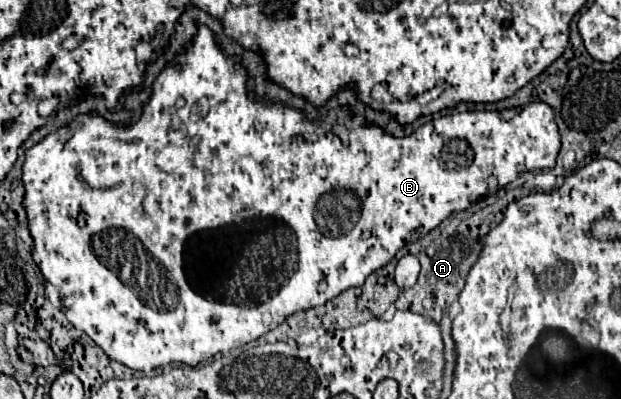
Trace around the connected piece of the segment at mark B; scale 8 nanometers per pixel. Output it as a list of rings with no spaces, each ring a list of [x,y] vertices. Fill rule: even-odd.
[[[206,26],[198,28],[196,38],[192,40],[192,48],[176,60],[180,62],[180,66],[166,66],[156,78],[154,96],[144,106],[142,118],[132,128],[116,128],[110,122],[88,114],[82,124],[74,124],[74,128],[62,128],[32,146],[26,152],[24,162],[24,206],[28,212],[28,228],[34,238],[34,262],[40,266],[44,278],[60,288],[64,300],[62,310],[66,318],[78,330],[86,332],[112,360],[118,360],[132,370],[162,368],[170,362],[196,366],[218,352],[238,348],[256,340],[256,324],[262,322],[264,312],[272,314],[274,324],[282,324],[294,312],[322,306],[328,300],[336,298],[340,292],[362,286],[372,272],[396,258],[398,250],[406,242],[414,242],[420,236],[426,236],[452,212],[462,212],[470,208],[472,202],[494,194],[500,186],[516,180],[522,172],[554,168],[560,150],[560,132],[554,120],[554,112],[544,102],[530,102],[510,120],[504,120],[498,112],[476,110],[464,114],[450,114],[424,124],[406,138],[392,138],[384,134],[382,128],[368,128],[364,126],[364,120],[360,116],[352,116],[352,128],[344,138],[332,132],[320,136],[320,126],[308,122],[302,112],[278,104],[264,104],[252,100],[246,92],[246,72],[240,68],[236,58],[228,58],[222,54],[220,48],[216,48],[214,34]],[[202,98],[208,98],[210,102],[210,110],[206,108],[206,112],[200,112],[198,100]],[[174,116],[180,118],[184,130],[172,128]],[[302,132],[310,132],[310,138],[300,136],[298,142],[290,142],[294,134]],[[152,256],[160,260],[162,268],[152,266]]]

